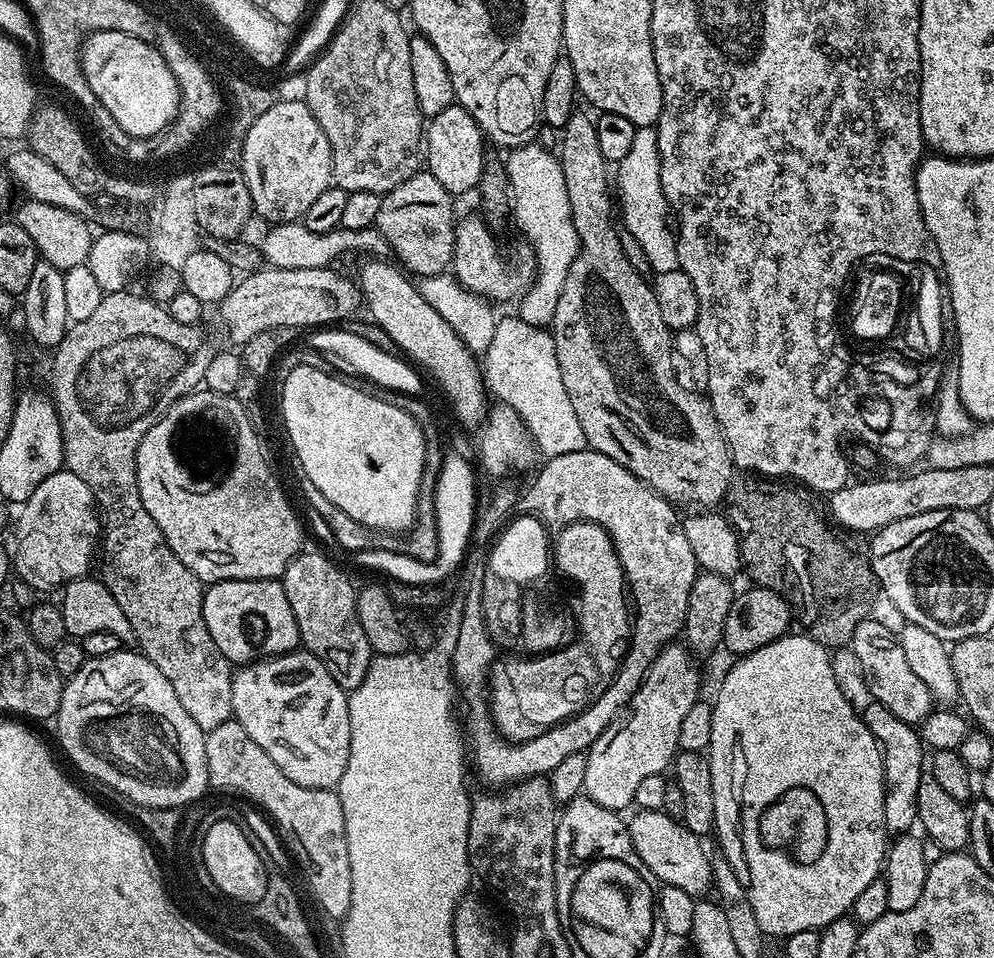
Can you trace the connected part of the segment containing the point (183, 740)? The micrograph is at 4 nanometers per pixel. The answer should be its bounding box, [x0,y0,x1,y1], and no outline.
[54,650,209,810]

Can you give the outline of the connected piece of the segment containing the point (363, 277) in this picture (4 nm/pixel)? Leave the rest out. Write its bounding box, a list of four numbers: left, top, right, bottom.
[358,258,486,425]

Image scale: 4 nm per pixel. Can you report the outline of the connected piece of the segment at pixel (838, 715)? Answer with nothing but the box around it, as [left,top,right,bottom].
[706,634,886,937]

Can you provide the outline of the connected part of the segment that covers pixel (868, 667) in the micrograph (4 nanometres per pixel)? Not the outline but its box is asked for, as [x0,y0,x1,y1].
[850,618,934,726]

